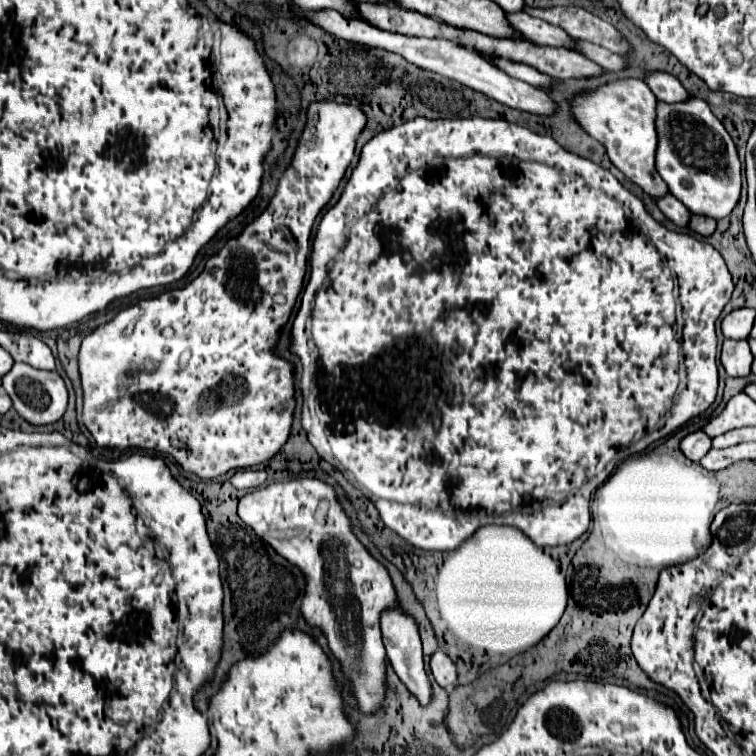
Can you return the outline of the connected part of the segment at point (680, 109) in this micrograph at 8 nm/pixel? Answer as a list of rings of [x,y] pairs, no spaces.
[[[692,96],[676,104],[658,100],[656,132],[656,170],[668,184],[670,192],[684,202],[690,212],[704,214],[714,220],[728,216],[740,198],[740,160],[730,134],[710,112],[708,104]]]

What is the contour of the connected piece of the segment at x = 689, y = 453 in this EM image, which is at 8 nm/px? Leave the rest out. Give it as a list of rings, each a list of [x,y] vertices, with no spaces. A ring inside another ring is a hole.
[[[700,430],[690,432],[680,440],[680,452],[692,462],[700,462],[708,450],[710,450],[710,438]]]

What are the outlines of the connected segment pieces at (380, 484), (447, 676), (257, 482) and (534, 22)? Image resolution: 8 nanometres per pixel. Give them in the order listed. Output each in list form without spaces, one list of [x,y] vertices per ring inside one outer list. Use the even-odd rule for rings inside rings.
[[[416,117],[414,120],[406,122],[406,124],[400,124],[400,126],[394,126],[390,130],[384,130],[384,132],[376,134],[362,148],[360,162],[354,168],[352,176],[350,176],[350,180],[348,180],[348,184],[344,188],[342,198],[338,200],[338,204],[334,208],[330,208],[324,214],[324,218],[320,222],[318,236],[314,240],[310,282],[304,288],[306,296],[304,296],[302,308],[300,308],[300,312],[298,312],[296,320],[294,320],[294,326],[292,326],[292,352],[302,362],[302,396],[304,396],[304,406],[306,406],[304,416],[314,416],[314,418],[304,418],[302,426],[308,432],[308,438],[314,444],[316,452],[320,454],[320,458],[324,458],[326,462],[332,462],[352,482],[353,486],[358,488],[366,498],[374,502],[374,506],[378,508],[380,518],[384,520],[384,524],[390,530],[394,530],[396,534],[400,534],[406,542],[410,542],[416,548],[440,550],[440,552],[442,550],[454,550],[468,536],[472,536],[474,530],[480,528],[482,524],[508,524],[508,526],[520,528],[538,546],[570,544],[570,542],[574,542],[578,536],[582,536],[588,530],[588,526],[590,526],[590,496],[600,484],[604,484],[604,480],[612,474],[612,470],[614,470],[614,466],[618,462],[622,462],[624,458],[628,458],[628,456],[632,456],[636,452],[642,452],[652,442],[664,438],[666,434],[670,434],[678,426],[686,424],[690,418],[698,416],[700,412],[704,412],[714,402],[716,390],[718,390],[714,324],[716,324],[722,308],[730,300],[732,290],[734,290],[734,284],[732,284],[732,276],[730,276],[730,272],[726,268],[726,262],[724,262],[724,258],[720,256],[720,252],[712,244],[696,240],[690,234],[666,230],[662,224],[658,224],[646,212],[644,204],[632,192],[628,192],[608,170],[604,170],[602,166],[594,164],[588,158],[582,158],[578,154],[566,152],[554,138],[536,134],[536,132],[524,128],[524,126],[510,124],[506,120],[492,120],[492,118],[428,120],[425,117]],[[682,356],[684,356],[684,366],[686,366],[686,374],[688,374],[690,382],[688,382],[688,388],[680,396],[674,398],[676,388],[678,388],[678,380],[680,380],[678,378],[678,364],[680,364]]]
[[[436,650],[430,658],[430,668],[432,668],[432,674],[436,678],[436,682],[446,688],[446,690],[452,690],[456,684],[458,684],[458,678],[456,678],[456,666],[454,662],[450,660],[448,654],[444,654],[442,650]]]
[[[246,470],[246,472],[238,472],[232,476],[232,484],[238,490],[252,490],[258,488],[266,482],[266,472],[264,470]]]
[[[506,12],[506,16],[508,16],[508,24],[512,24],[512,28],[516,28],[516,32],[520,32],[520,36],[524,36],[526,40],[530,40],[534,44],[546,44],[546,46],[560,48],[560,46],[568,46],[568,42],[572,42],[564,30],[560,30],[540,18],[532,18],[526,12]]]

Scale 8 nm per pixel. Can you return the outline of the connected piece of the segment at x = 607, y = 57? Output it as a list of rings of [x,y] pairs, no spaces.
[[[574,38],[572,50],[576,50],[578,54],[586,56],[588,60],[596,62],[598,66],[602,66],[602,68],[606,68],[606,70],[620,70],[620,68],[624,66],[624,60],[622,60],[622,56],[618,56],[618,54],[612,54],[610,50],[606,50],[606,48],[600,48],[600,46],[596,46],[596,44],[588,42],[588,40],[578,40],[578,38]]]

